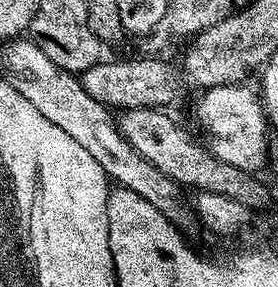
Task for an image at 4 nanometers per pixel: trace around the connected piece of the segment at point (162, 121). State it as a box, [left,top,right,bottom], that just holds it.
[116,108,221,194]

